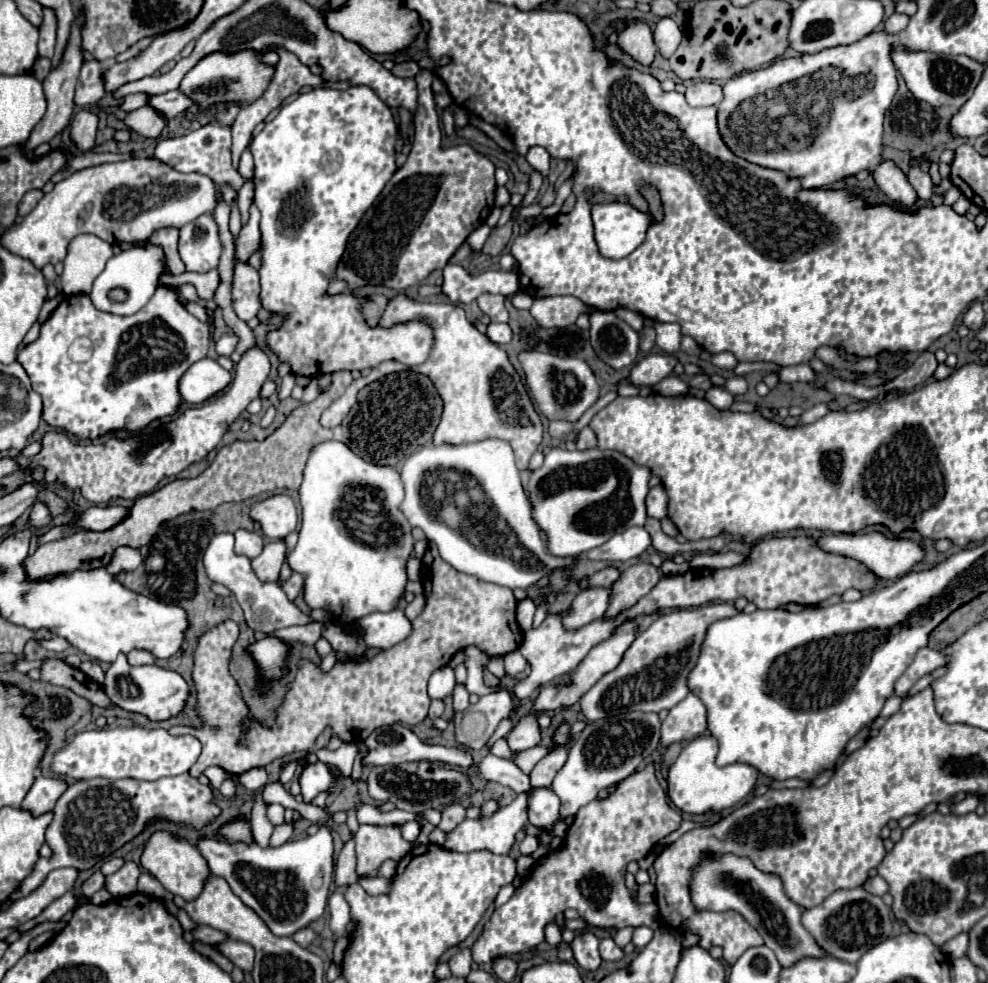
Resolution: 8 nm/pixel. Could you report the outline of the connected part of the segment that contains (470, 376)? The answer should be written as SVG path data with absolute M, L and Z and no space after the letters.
M400 300L398 308L388 310L390 312L386 312L386 316L380 320L380 326L384 328L410 320L426 322L432 328L434 344L430 356L424 364L414 366L412 370L426 374L434 382L444 402L442 418L434 432L434 444L466 444L484 438L502 438L512 446L516 466L520 470L528 468L528 460L542 442L542 422L506 352L486 334L482 334L466 318L466 312L452 302L402 304Z

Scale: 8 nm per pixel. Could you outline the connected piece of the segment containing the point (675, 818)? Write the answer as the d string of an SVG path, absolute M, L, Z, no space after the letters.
M646 766L642 772L622 780L608 798L596 798L588 806L582 806L566 832L564 846L548 854L544 864L534 866L512 898L486 920L480 938L472 946L474 962L484 964L500 956L516 956L536 948L544 942L544 928L568 908L576 908L596 928L648 926L656 930L660 926L656 904L638 904L624 884L624 874L628 862L648 856L652 846L678 830L680 824L682 816L668 804L654 776L654 766Z

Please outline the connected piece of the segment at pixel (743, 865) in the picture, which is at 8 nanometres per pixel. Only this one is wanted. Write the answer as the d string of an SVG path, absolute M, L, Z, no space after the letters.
M702 854L700 862L692 868L688 888L696 910L738 912L764 938L764 944L776 954L782 966L792 966L804 956L824 956L820 946L816 946L814 938L800 924L800 906L786 898L782 880L776 874L766 874L758 870L750 858L740 858L736 854Z

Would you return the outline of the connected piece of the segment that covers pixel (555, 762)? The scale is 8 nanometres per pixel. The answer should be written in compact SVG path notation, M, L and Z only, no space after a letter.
M562 724L562 726L556 730L556 736L554 736L554 738L556 738L556 740L554 740L556 748L554 748L546 758L542 758L542 760L534 766L534 770L530 772L530 782L532 782L532 786L544 788L544 786L550 786L550 784L552 784L556 772L564 766L566 756L568 756L568 750L570 750L570 742L566 742L568 732L570 732L570 726L568 726L568 724Z

